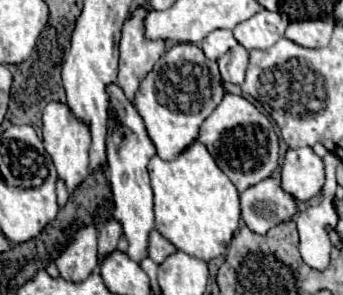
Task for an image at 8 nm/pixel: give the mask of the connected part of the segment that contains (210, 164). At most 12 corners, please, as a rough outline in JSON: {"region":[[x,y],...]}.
{"region":[[205,144],[153,156],[155,228],[205,262],[225,254],[239,192]]}

